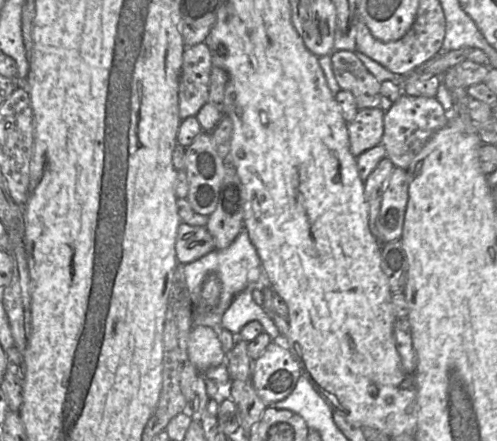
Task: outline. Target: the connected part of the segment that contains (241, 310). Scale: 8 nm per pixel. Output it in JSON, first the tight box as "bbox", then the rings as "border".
{"bbox":[221,290,286,345],"border":[[[244,290],[233,299],[222,317],[221,327],[237,336],[247,323],[258,321],[263,332],[266,332],[273,342],[285,345],[286,338],[278,332],[263,309],[253,301],[252,291]]]}

